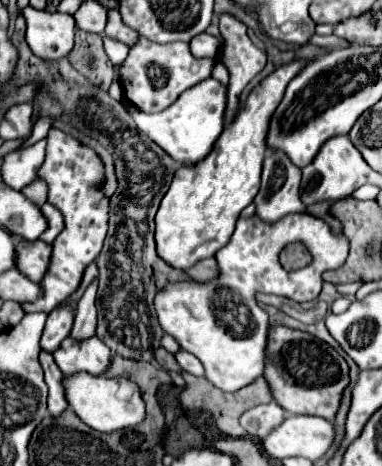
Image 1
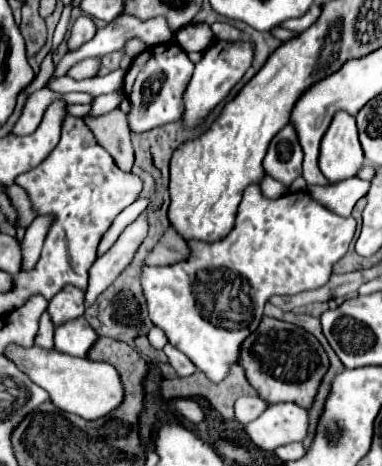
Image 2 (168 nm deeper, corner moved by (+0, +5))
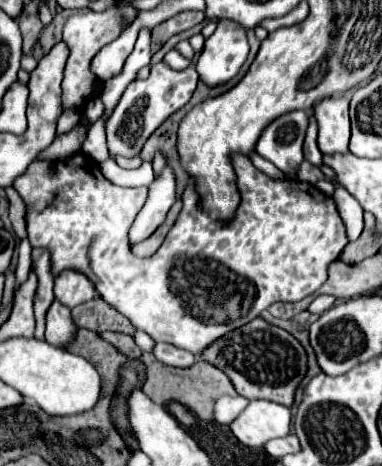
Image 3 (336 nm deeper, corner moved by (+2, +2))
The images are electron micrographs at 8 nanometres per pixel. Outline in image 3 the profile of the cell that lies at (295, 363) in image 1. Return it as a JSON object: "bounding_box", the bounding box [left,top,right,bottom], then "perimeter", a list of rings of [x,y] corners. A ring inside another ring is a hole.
{"bounding_box":[202,317,308,407],"perimeter":[[[262,317],[224,335],[216,345],[210,345],[204,351],[202,359],[224,369],[242,397],[266,399],[288,407],[294,403],[294,393],[308,371],[308,355],[300,341],[292,333],[266,323]]]}

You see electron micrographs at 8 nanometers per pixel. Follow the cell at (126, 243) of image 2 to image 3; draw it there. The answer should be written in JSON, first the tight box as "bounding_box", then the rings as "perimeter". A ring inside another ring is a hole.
{"bounding_box":[128,167,176,245],"perimeter":[[[164,167],[162,175],[156,181],[152,181],[148,189],[150,189],[148,199],[128,229],[130,245],[136,245],[136,243],[148,239],[164,223],[168,209],[176,201],[176,197],[174,197],[176,185],[174,185],[172,169]]]}

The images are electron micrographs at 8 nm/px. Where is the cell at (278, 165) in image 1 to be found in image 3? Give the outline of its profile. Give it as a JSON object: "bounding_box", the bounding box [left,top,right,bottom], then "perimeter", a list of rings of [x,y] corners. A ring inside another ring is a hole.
{"bounding_box":[256,111,308,179],"perimeter":[[[306,111],[286,113],[284,117],[278,117],[264,129],[260,135],[260,141],[256,145],[256,151],[272,161],[282,173],[290,175],[292,179],[298,179],[298,167],[304,161],[302,155],[302,141],[308,127],[308,115]]]}

